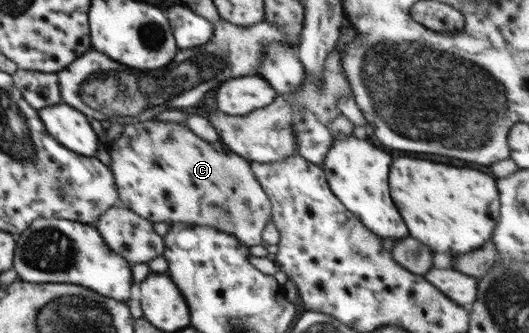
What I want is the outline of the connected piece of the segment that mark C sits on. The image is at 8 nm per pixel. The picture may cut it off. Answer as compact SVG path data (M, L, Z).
M155 118L125 125L121 137L111 144L104 144L104 147L112 159L110 169L121 200L120 206L152 223L214 226L221 232L233 234L247 248L263 242L263 229L272 220L271 201L253 175L251 162L228 151L220 140L211 144L199 138L184 123L161 122Z

